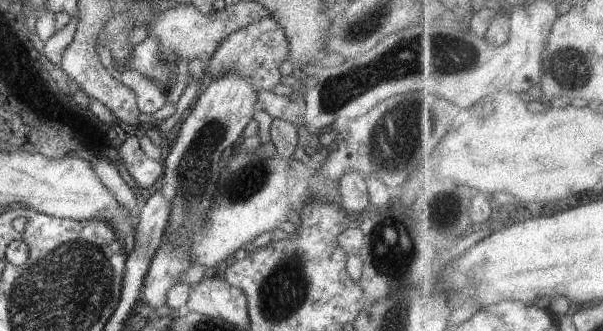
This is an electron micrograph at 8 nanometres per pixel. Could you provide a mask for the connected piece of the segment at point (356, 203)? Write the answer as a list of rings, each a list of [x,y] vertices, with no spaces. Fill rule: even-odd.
[[[345,172],[337,182],[340,206],[349,214],[364,213],[369,205],[366,180],[359,172]]]

